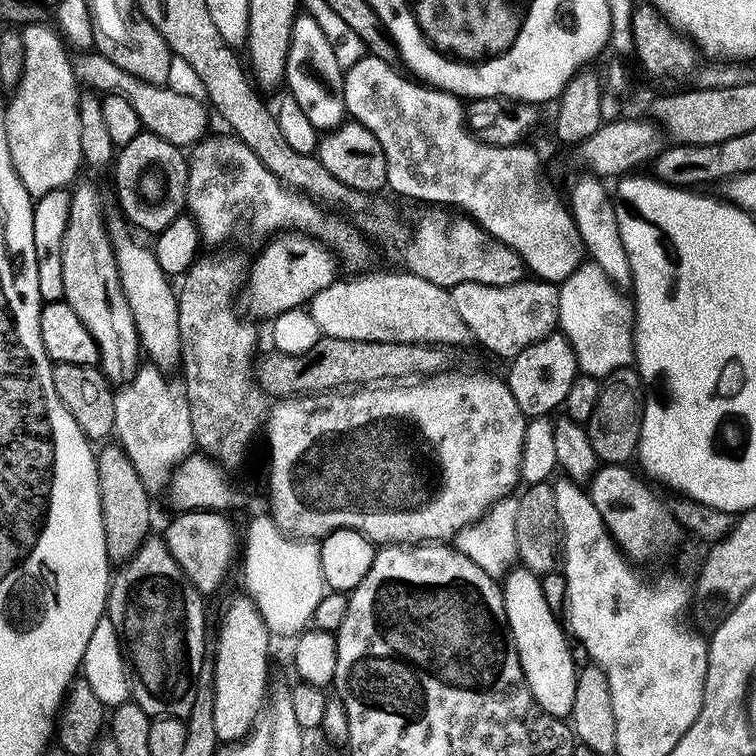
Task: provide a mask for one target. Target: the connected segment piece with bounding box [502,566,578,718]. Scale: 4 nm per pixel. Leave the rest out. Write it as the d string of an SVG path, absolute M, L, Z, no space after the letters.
M523 566L513 567L504 576L502 591L504 593L504 609L506 610L506 618L508 619L508 630L512 643L516 646L516 653L520 659L524 677L534 694L534 698L538 702L538 706L542 706L542 710L546 710L546 714L568 718L571 717L572 707L574 706L574 686L576 685L578 664L572 661L572 652L568 649L569 637L566 635L562 624L562 629L560 629L560 624L556 621L555 614L552 613L555 612L553 605L546 602L546 598L542 594L540 582L541 577L537 573Z

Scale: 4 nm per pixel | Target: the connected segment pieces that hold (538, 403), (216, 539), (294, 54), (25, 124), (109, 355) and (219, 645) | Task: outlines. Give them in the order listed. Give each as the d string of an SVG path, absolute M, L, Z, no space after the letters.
M553 334L534 342L534 346L526 346L522 354L518 354L507 365L506 383L510 394L514 394L514 402L518 402L518 410L526 418L544 418L561 407L570 390L570 382L578 375L576 355L570 342L563 334Z
M193 510L180 512L162 532L162 539L170 550L174 562L182 566L182 574L199 590L200 595L208 598L224 582L228 567L232 564L232 555L238 552L238 528L227 520L223 512L211 510Z
M307 14L297 15L290 30L290 48L286 50L284 84L286 92L298 102L299 109L310 120L317 133L323 134L345 123L344 73L346 69L338 62L334 46L314 18Z
M28 34L24 36L24 45L26 66L22 82L18 82L14 95L9 99L13 100L9 102L8 109L2 112L2 118L6 122L6 142L14 170L22 186L26 186L29 196L38 198L42 194L50 194L50 190L68 188L81 175L81 93L78 91L78 81L72 73L71 63L60 64L64 60L65 45L59 35Z
M81 179L71 185L72 197L68 203L68 221L66 234L62 238L62 286L64 299L71 310L77 314L82 326L90 332L97 344L99 352L98 367L113 385L120 386L132 379L137 368L142 364L142 349L138 330L134 322L134 314L130 314L130 302L126 302L126 294L122 290L122 282L118 278L118 262L114 258L114 250L110 246L106 211L100 205L100 194L90 181Z
M244 594L230 601L216 632L216 657L211 661L214 666L214 727L220 742L244 740L262 715L270 692L268 640L270 633L266 622L262 622L262 614L258 614L258 606Z

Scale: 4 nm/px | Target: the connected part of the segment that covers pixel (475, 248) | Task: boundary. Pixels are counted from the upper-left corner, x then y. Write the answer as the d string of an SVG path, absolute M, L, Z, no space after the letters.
M428 206L416 220L412 236L400 248L405 269L418 278L426 278L445 290L462 282L482 282L486 286L506 286L525 279L526 269L520 255L508 244L492 239L475 220L462 214L447 216L440 206Z

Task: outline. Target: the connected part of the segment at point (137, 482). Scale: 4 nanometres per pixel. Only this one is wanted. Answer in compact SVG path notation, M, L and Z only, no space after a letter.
M108 442L101 448L104 449L96 452L96 469L102 530L106 534L108 559L113 565L119 566L128 563L128 559L140 551L140 547L153 531L152 498L148 485L142 482L138 470L134 470L134 462L130 462L126 450L119 443Z

